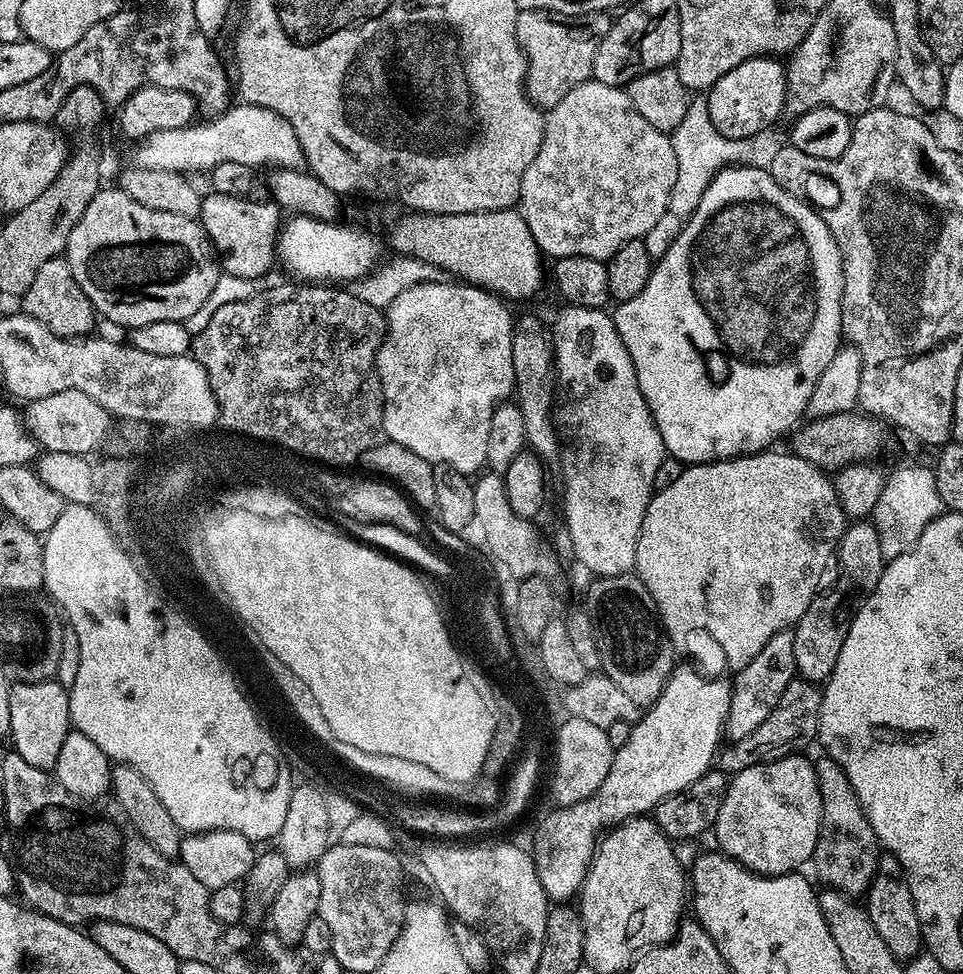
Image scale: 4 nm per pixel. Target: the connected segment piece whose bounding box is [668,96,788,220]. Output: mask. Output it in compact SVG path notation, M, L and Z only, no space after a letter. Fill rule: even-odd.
M702 96L691 99L685 117L671 133L674 154L678 158L678 178L675 179L670 192L668 211L679 216L681 220L691 217L698 208L706 188L723 167L740 165L768 168L788 140L785 131L783 134L779 128L778 126L764 128L758 134L746 139L726 138L710 119L707 99Z

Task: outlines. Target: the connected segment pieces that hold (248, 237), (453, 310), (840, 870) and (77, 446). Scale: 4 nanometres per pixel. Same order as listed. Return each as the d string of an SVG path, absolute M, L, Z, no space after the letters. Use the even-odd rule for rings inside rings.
M221 192L205 195L200 202L202 221L215 251L222 254L222 268L229 276L241 276L259 281L278 260L278 241L282 227L282 209L268 200L252 200L251 195L231 196Z
M437 278L428 281L427 284L412 286L403 294L398 294L392 305L386 310L386 335L380 346L380 353L376 356L376 367L384 384L384 432L387 439L393 444L401 444L414 454L418 454L423 460L436 464L450 464L459 472L465 474L479 473L480 467L488 464L488 447L490 446L492 419L496 413L496 407L505 403L513 395L516 387L516 374L514 368L514 346L512 345L512 326L514 315L507 308L505 301L494 292L486 288L477 288L469 282L454 282L458 284L443 284L443 279Z
M827 754L815 761L816 777L822 794L822 822L820 823L820 841L816 844L814 865L816 872L831 888L839 888L853 898L867 893L876 873L876 863L880 861L882 849L874 830L858 802L858 794L846 776L846 770L834 762Z
M58 390L58 394L31 401L27 408L26 422L39 443L49 452L64 451L87 457L109 439L108 427L114 423L110 413L82 390Z

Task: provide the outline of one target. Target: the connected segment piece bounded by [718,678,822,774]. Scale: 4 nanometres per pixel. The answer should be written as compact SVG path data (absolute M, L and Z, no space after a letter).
M803 678L792 680L790 686L786 686L786 694L774 710L774 714L770 714L770 718L766 718L766 722L762 722L758 730L746 734L746 738L731 741L719 753L719 767L729 774L735 774L746 770L746 766L758 766L766 762L774 762L778 758L803 753L804 747L811 740L813 743L817 739L820 730L821 695L821 689L813 681Z

